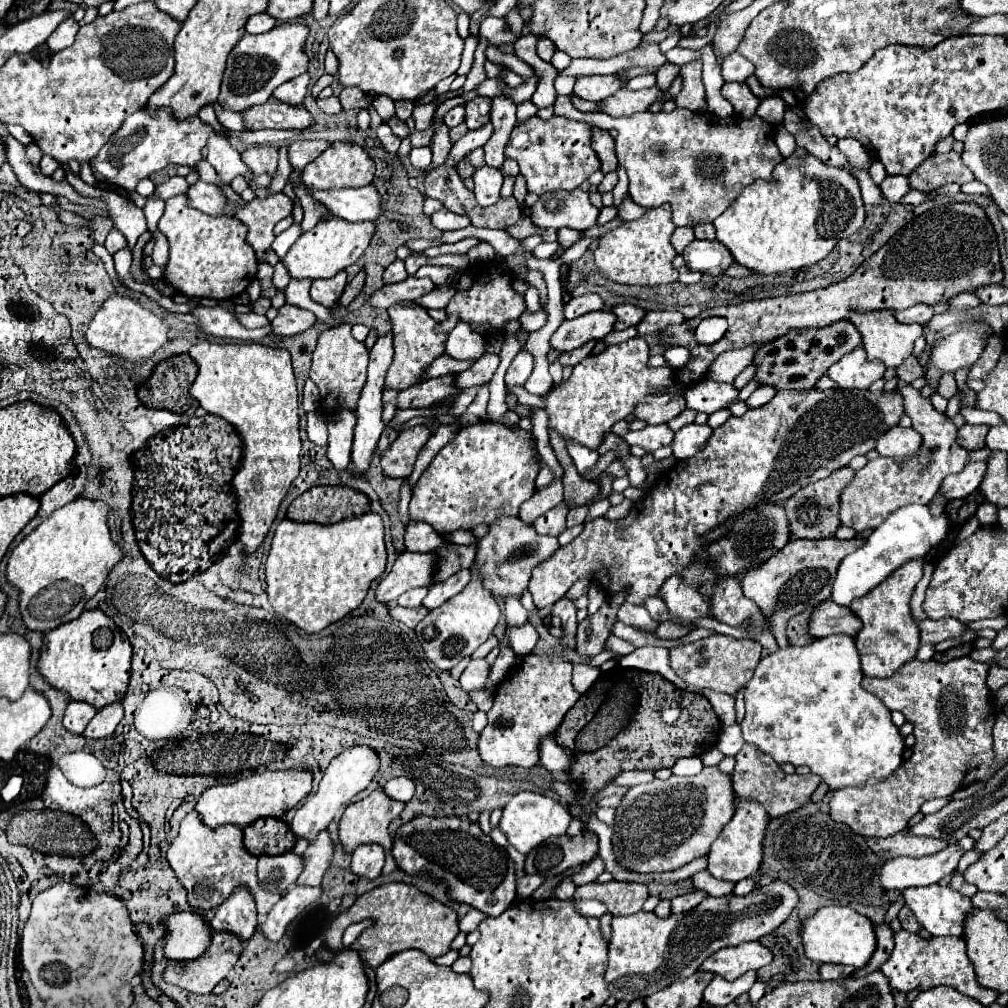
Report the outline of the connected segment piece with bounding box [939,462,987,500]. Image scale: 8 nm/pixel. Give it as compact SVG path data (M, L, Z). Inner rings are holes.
M969 462L961 474L957 476L947 476L947 480L943 480L939 494L945 496L947 500L957 500L957 498L965 498L971 492L975 492L985 476L987 470L987 462Z

